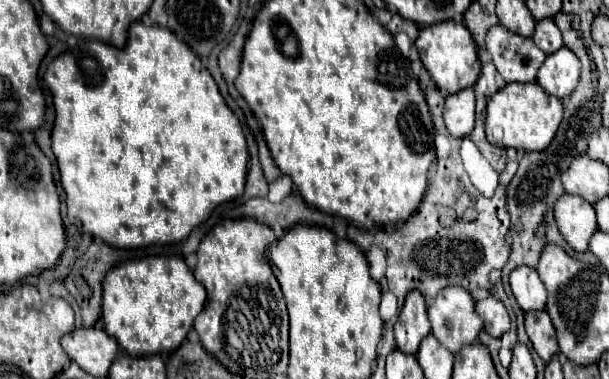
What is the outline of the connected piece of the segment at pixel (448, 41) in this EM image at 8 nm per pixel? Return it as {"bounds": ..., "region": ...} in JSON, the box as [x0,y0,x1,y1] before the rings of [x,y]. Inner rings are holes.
{"bounds":[416,20,480,94],"region":[[[454,20],[438,22],[424,26],[416,40],[416,48],[420,52],[420,60],[428,74],[434,78],[436,86],[448,94],[454,94],[466,86],[474,86],[480,76],[480,60],[476,52],[476,44],[464,24],[456,24]]]}

